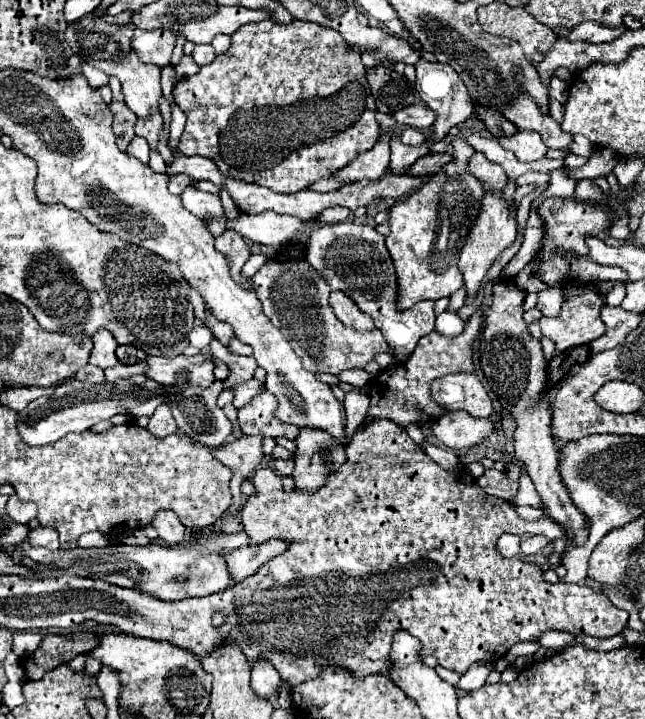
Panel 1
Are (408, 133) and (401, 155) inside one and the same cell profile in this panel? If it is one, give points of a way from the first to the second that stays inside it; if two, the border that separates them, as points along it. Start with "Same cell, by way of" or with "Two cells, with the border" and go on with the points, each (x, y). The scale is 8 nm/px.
Two cells, with the border (399, 138), (403, 141), (403, 144), (414, 147), (422, 146), (428, 139)

